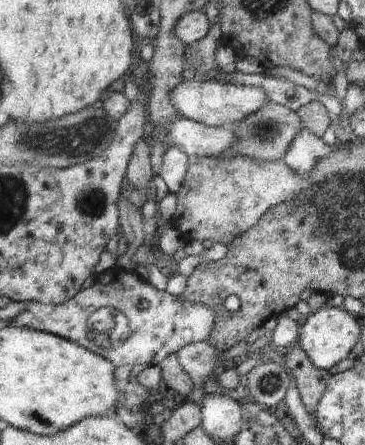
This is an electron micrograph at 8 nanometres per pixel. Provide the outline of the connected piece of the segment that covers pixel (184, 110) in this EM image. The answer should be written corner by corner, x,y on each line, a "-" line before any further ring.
186,76
172,91
170,97
175,108
186,119
207,124
210,127
219,125
234,126
241,119
261,110
270,102
269,95
259,87
249,85
232,85
213,80
213,78
193,78

